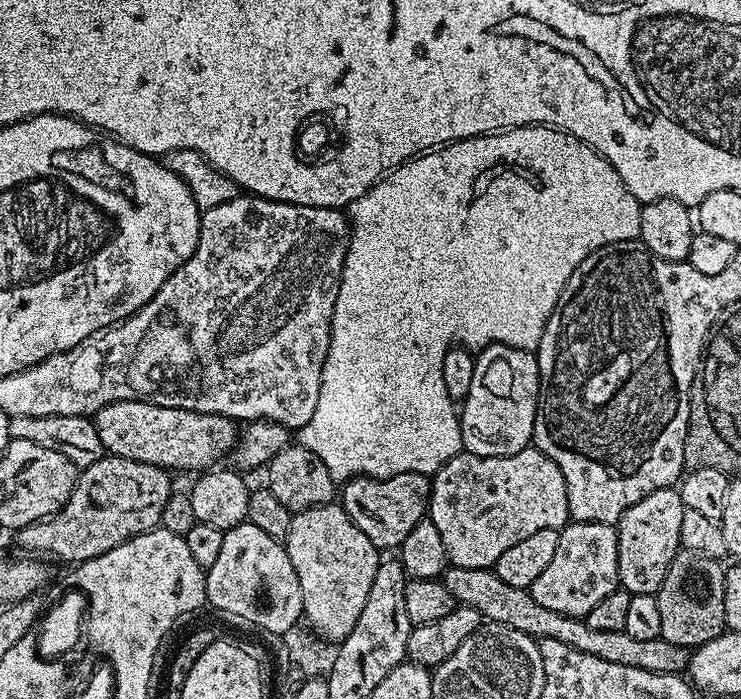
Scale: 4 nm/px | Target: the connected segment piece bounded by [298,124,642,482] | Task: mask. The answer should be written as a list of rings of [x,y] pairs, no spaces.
[[[529,124],[527,128],[509,128],[487,136],[454,140],[451,144],[413,156],[411,160],[391,169],[372,185],[369,192],[362,194],[362,198],[349,204],[346,209],[352,237],[348,239],[346,262],[342,266],[338,302],[334,302],[332,337],[322,366],[318,406],[314,406],[310,422],[298,429],[298,443],[310,450],[310,454],[318,454],[322,466],[326,466],[326,470],[330,470],[330,474],[338,482],[347,482],[353,476],[385,480],[394,474],[407,472],[435,474],[464,447],[462,430],[458,426],[457,405],[450,398],[450,394],[446,394],[446,382],[442,382],[442,358],[446,358],[446,354],[457,347],[454,338],[472,332],[472,350],[486,348],[490,344],[505,344],[518,350],[535,352],[542,342],[546,322],[555,310],[558,298],[566,282],[570,282],[574,270],[578,270],[580,263],[599,248],[605,248],[608,244],[621,244],[627,240],[635,241],[640,234],[641,207],[640,201],[634,198],[634,194],[630,194],[618,170],[610,166],[605,156],[601,156],[577,136],[542,124]]]

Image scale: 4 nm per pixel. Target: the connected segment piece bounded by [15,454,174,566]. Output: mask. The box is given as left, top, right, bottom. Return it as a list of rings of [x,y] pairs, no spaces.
[[[106,454],[101,460],[94,462],[77,475],[74,490],[66,506],[62,506],[62,510],[58,510],[47,520],[34,522],[15,533],[16,544],[20,547],[19,551],[32,558],[48,558],[48,555],[52,555],[54,559],[68,564],[67,566],[75,566],[85,564],[90,558],[98,558],[114,550],[114,546],[135,536],[141,536],[143,532],[152,531],[160,523],[162,509],[166,506],[166,498],[170,498],[174,491],[174,485],[168,476],[171,475],[158,466]]]

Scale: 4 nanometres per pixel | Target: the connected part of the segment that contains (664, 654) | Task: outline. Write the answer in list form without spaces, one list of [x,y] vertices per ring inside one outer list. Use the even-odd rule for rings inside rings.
[[[452,564],[445,568],[442,577],[446,590],[456,599],[457,605],[478,610],[485,621],[502,626],[510,626],[514,630],[522,630],[522,634],[537,641],[546,638],[558,638],[558,642],[566,642],[566,646],[574,646],[574,650],[582,650],[582,654],[594,654],[594,658],[606,658],[606,662],[618,662],[618,666],[634,666],[637,670],[650,670],[650,674],[683,673],[688,666],[689,649],[678,646],[674,642],[666,642],[658,638],[630,638],[630,634],[618,630],[594,630],[587,619],[579,616],[563,616],[558,610],[550,610],[533,598],[527,588],[510,586],[498,578],[492,568],[467,568]]]

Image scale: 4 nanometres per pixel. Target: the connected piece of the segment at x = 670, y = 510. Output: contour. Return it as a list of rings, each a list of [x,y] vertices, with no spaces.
[[[675,487],[654,490],[654,494],[646,494],[642,502],[634,502],[622,513],[618,521],[616,533],[618,534],[618,578],[619,587],[625,588],[633,596],[650,594],[655,596],[662,586],[662,578],[666,578],[666,570],[670,570],[670,562],[681,550],[680,535],[682,534],[682,514],[685,506]]]

